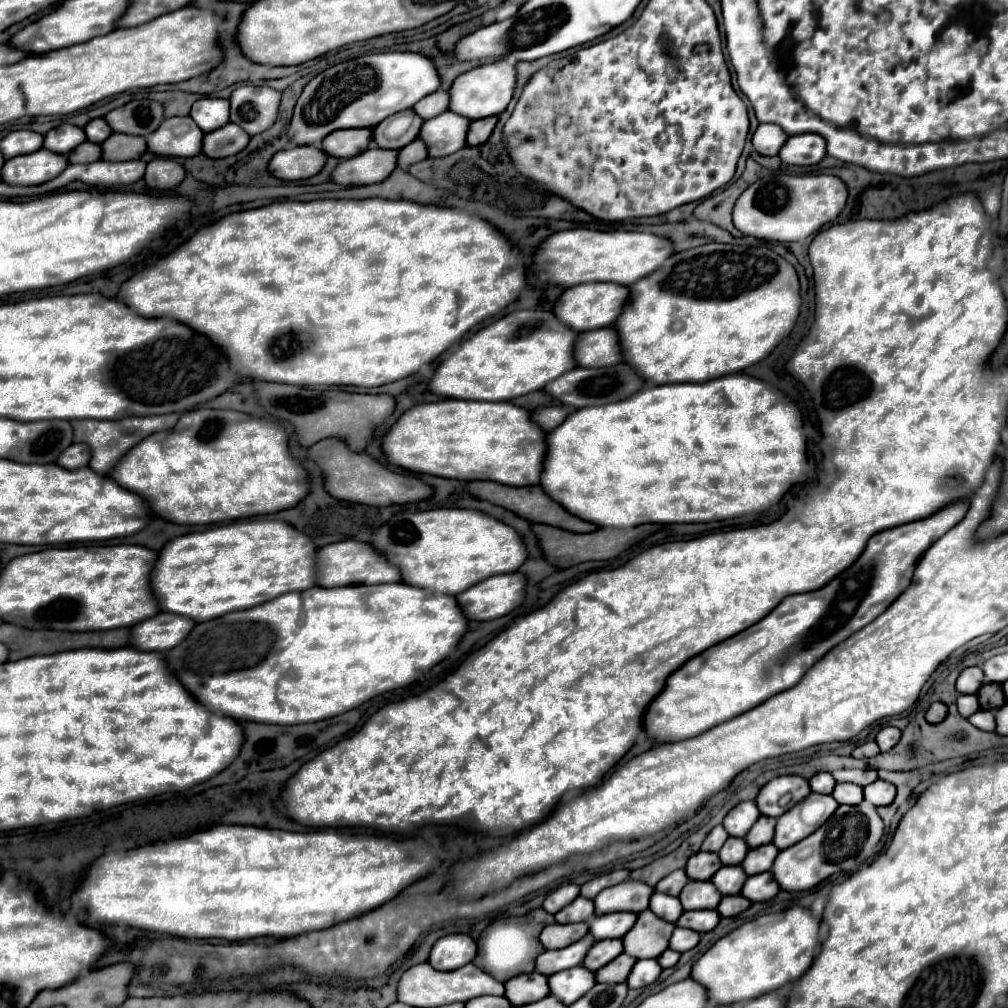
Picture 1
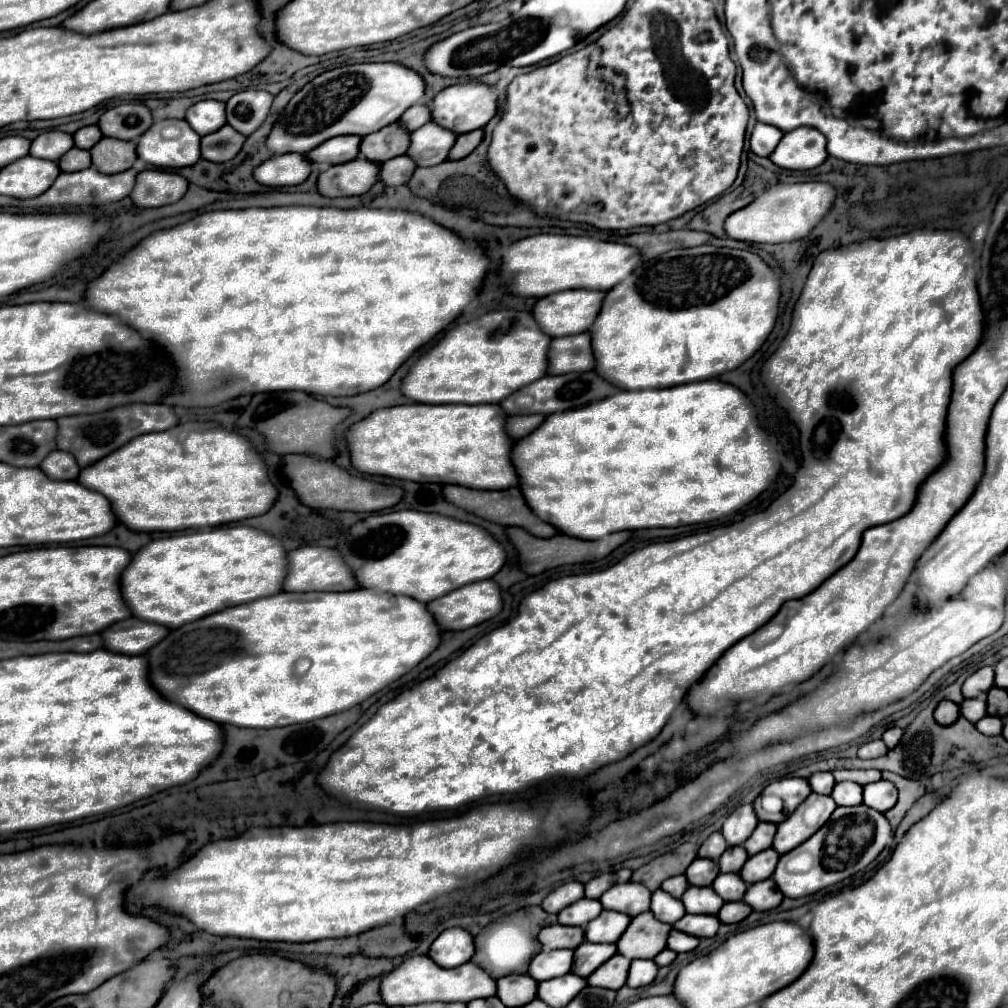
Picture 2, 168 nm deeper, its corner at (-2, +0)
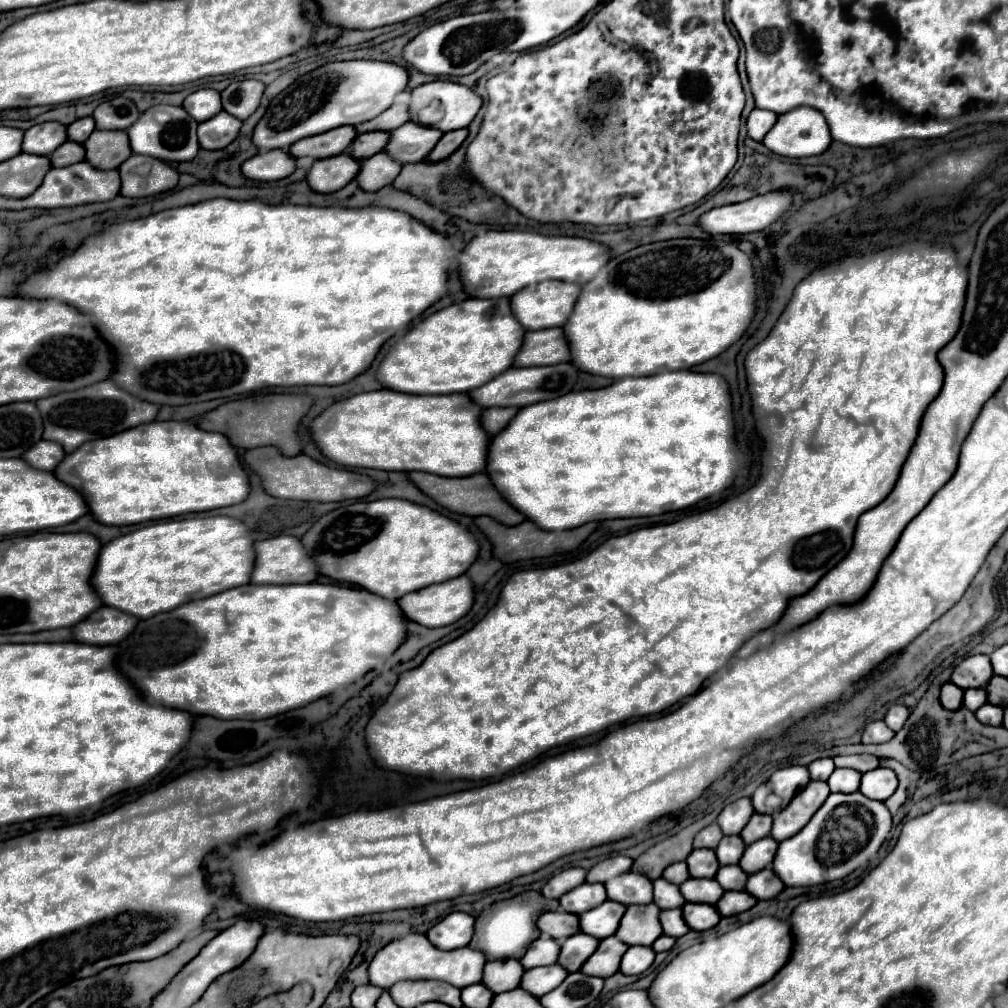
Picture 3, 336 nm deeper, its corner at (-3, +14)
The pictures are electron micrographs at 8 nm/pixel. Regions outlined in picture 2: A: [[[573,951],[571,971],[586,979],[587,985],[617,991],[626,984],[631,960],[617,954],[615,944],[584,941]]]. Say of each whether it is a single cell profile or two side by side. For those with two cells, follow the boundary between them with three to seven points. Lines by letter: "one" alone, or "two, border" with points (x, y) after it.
A: two, border (616, 954), (611, 955), (585, 978)

